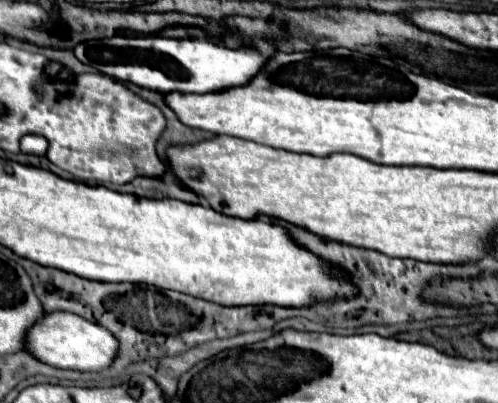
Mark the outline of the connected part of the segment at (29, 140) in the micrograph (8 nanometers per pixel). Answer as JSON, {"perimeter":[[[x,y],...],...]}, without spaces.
{"perimeter":[[[26,134],[20,140],[20,148],[24,154],[34,154],[34,156],[44,156],[48,150],[48,140],[36,134]]]}

